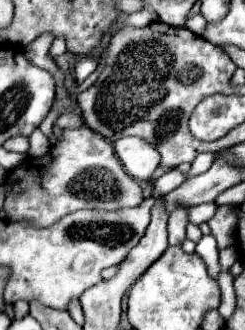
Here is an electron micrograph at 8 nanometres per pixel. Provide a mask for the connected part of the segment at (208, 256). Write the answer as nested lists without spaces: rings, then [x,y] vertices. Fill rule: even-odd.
[[[204,235],[200,239],[200,243],[196,245],[196,253],[204,259],[208,272],[214,281],[218,280],[220,266],[218,262],[218,247],[216,247],[216,239],[212,235]]]

